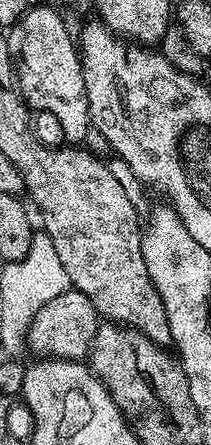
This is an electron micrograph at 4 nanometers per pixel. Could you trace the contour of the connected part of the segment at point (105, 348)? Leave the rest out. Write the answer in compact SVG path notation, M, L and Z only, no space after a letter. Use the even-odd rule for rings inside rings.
M103 324L100 325L97 336L91 345L89 365L91 371L98 376L101 384L109 392L109 396L113 396L113 390L117 390L117 394L123 392L125 368L131 368L131 370L135 368L137 372L143 372L145 376L149 376L153 380L161 398L175 412L185 412L189 408L189 402L187 402L189 384L185 380L182 365L170 353L168 353L169 355L167 353L166 349L156 346L137 330L124 328L118 324Z

